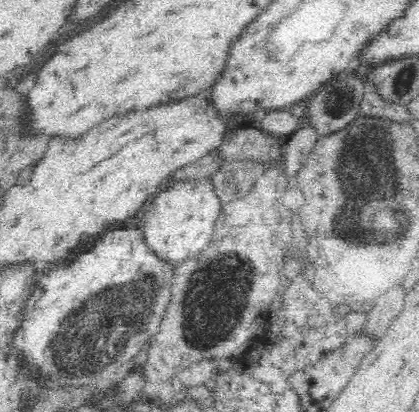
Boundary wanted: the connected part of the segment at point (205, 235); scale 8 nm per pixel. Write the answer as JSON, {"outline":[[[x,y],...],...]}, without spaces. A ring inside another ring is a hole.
{"outline":[[[204,180],[204,184],[194,186],[188,182],[174,184],[144,204],[142,220],[145,243],[168,260],[190,260],[192,256],[201,256],[211,241],[220,211],[220,197],[212,181]]]}

